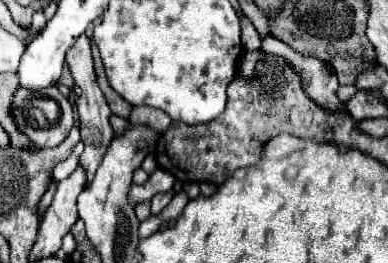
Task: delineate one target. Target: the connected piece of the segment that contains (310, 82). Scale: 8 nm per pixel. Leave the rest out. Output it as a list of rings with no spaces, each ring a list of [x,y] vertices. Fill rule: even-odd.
[[[274,37],[262,39],[262,49],[266,53],[272,53],[276,57],[282,57],[292,69],[298,69],[302,73],[302,87],[308,97],[328,111],[344,111],[344,103],[338,99],[338,79],[334,77],[334,71],[320,59],[314,57],[302,57],[300,53],[292,51],[286,43]]]

